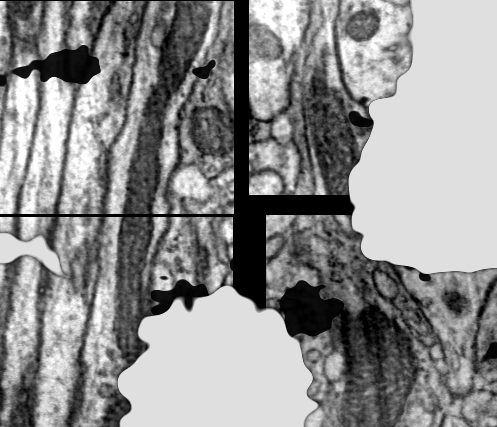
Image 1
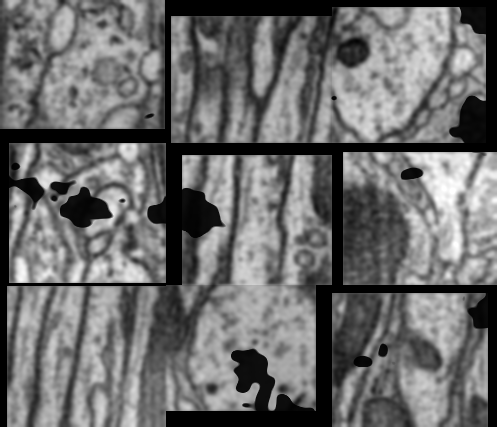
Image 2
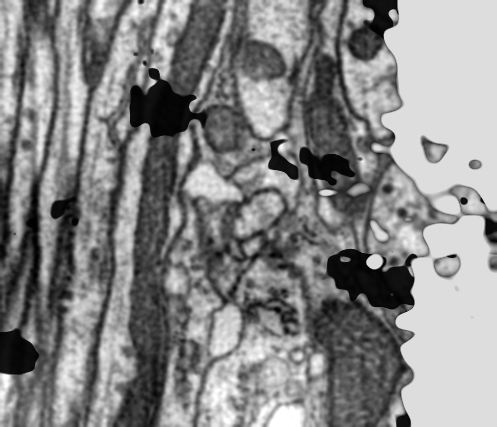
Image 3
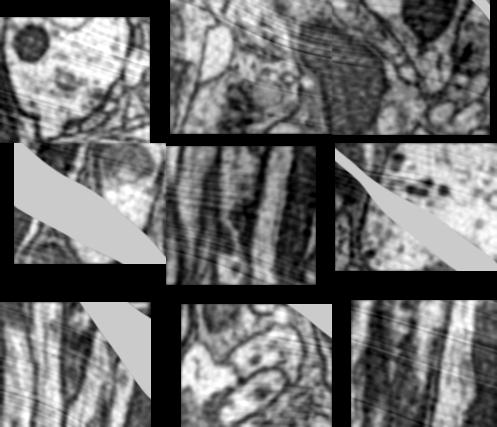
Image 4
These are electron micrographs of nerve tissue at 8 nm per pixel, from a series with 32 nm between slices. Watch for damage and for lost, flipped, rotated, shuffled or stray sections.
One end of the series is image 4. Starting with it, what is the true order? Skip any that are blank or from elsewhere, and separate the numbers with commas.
4, 3, 1, 2

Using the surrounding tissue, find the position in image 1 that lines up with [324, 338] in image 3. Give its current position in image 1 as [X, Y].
[341, 339]

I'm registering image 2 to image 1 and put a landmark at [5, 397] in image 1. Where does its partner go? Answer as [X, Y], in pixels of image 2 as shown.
[203, 264]

